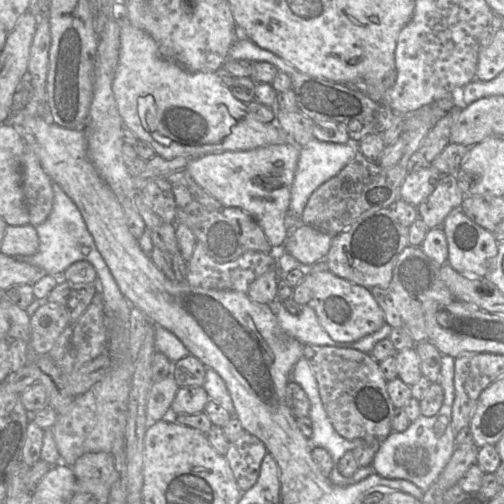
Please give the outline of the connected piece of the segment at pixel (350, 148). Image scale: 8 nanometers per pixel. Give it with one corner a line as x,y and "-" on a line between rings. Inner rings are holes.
314,138
300,148
298,164
291,186
289,211
301,218
311,194
323,183
336,176
355,157
358,151
358,146
355,146
355,143
358,142
351,141
351,139
346,144
339,144
322,142

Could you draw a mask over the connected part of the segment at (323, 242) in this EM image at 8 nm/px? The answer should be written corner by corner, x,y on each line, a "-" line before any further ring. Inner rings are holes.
299,222
289,234
284,249
304,265
312,265
325,259
331,246
332,236

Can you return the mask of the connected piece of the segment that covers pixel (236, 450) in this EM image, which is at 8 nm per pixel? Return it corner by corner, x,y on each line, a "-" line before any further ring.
245,430
236,441
230,443
224,457
243,492
257,482
262,461
267,453
263,442

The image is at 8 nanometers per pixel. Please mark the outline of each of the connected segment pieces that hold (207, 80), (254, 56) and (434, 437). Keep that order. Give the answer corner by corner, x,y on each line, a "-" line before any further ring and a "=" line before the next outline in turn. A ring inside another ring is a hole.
117,21
120,23
120,47
118,63
115,71
115,77
112,82
112,91
117,104
119,114
122,118
124,127
131,130
138,139
149,143
155,151
155,155
164,159
173,159
176,157
198,158
207,154
220,153
226,151
248,151
268,145
292,143
288,142
290,138
275,123
263,123
256,120
248,111
247,104
236,99
230,89
223,84
215,72
190,72
178,64
162,57
156,41
145,31
131,25
127,21
=
240,38
233,43
228,53
228,59
269,62
288,75
299,72
281,57
269,50
262,49
248,38
=
447,417
447,421
435,423
436,433
432,432
430,427
421,427
423,424
416,425
414,421
411,421
403,432
392,431
382,440
371,463
375,473
385,478
406,479
418,486
423,492
427,490
431,484
436,483
457,447
456,434
452,429
451,419
448,421
-
421,428
424,428
424,432

